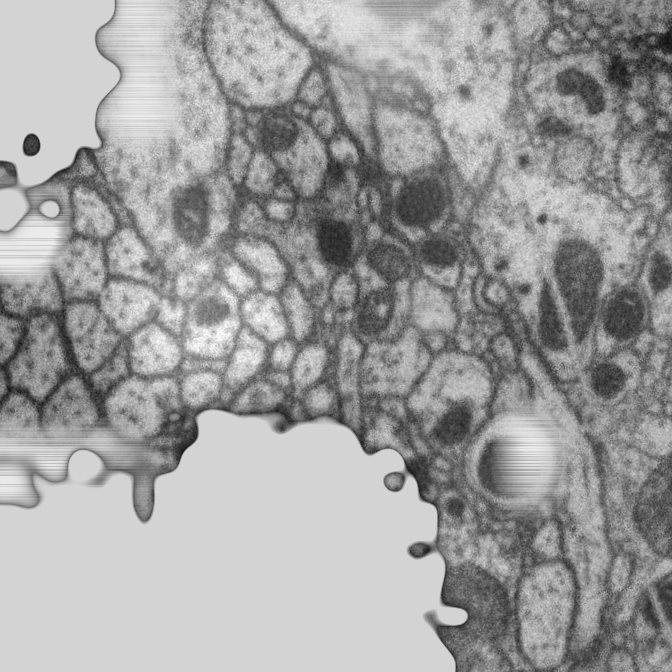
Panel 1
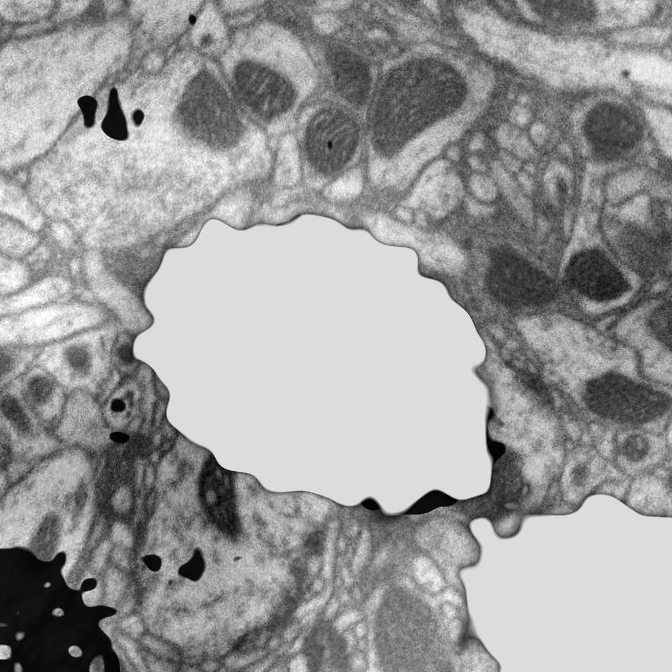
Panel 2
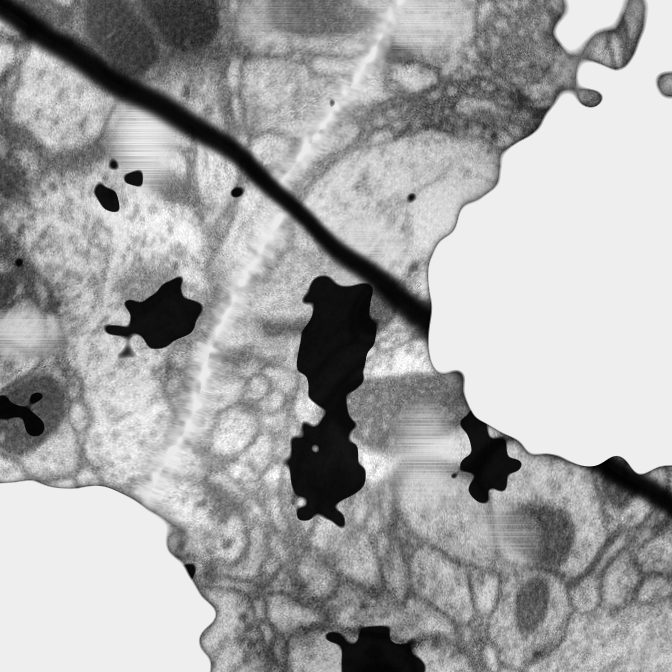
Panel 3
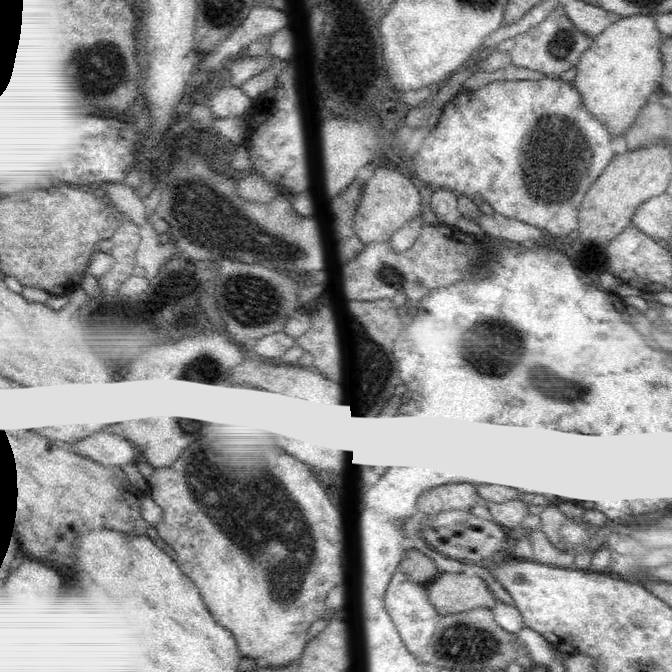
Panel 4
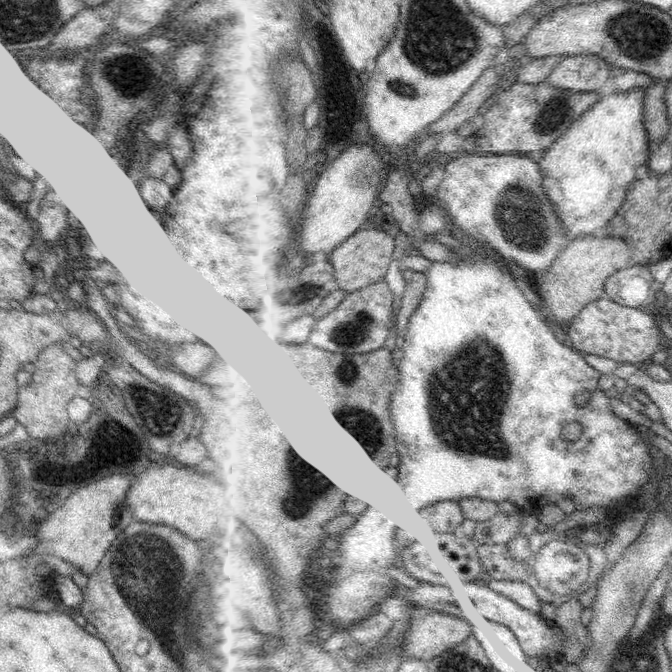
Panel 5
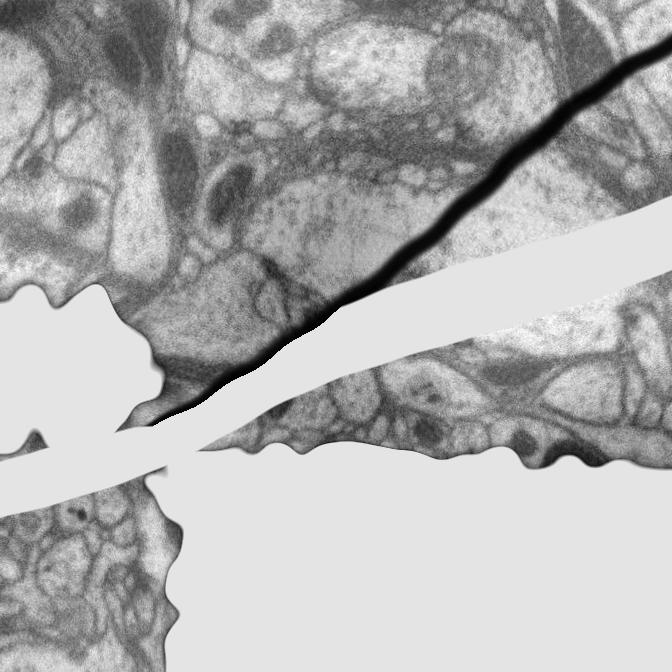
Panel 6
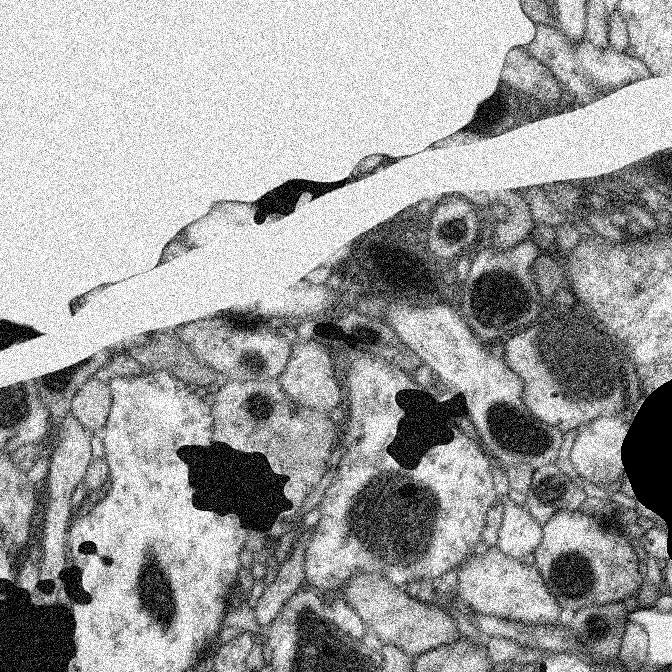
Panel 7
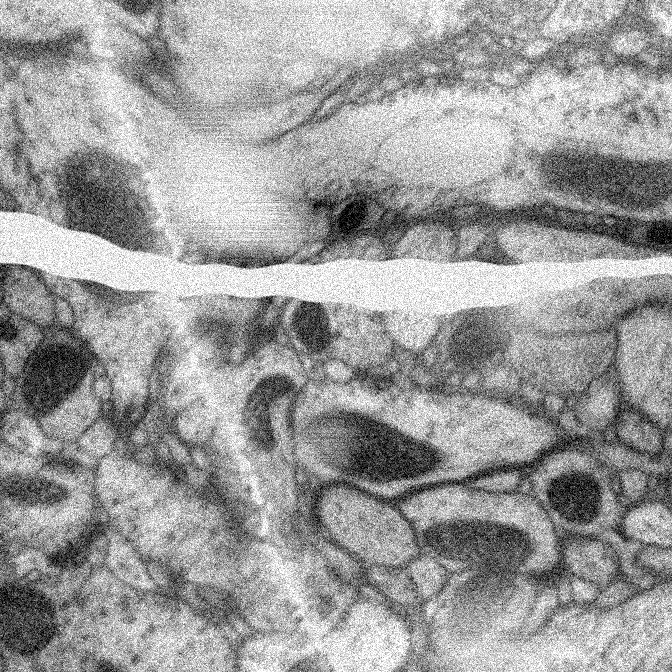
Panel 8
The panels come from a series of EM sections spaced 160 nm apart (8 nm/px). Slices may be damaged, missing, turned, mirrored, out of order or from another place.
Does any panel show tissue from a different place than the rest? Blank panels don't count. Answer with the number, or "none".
1

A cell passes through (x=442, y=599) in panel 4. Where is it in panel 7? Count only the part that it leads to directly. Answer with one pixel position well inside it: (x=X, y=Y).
(x=6, y=496)

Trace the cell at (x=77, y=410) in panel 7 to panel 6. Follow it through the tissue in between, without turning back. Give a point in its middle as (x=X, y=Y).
(x=113, y=504)

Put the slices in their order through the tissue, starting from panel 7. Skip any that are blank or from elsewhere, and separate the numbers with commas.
7, 2, 4, 5, 6, 3, 8

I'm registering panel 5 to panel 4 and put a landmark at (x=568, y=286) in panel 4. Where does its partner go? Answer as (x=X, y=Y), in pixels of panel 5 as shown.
(x=547, y=343)

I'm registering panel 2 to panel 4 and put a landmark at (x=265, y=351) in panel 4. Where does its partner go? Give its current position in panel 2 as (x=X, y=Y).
(x=283, y=150)

